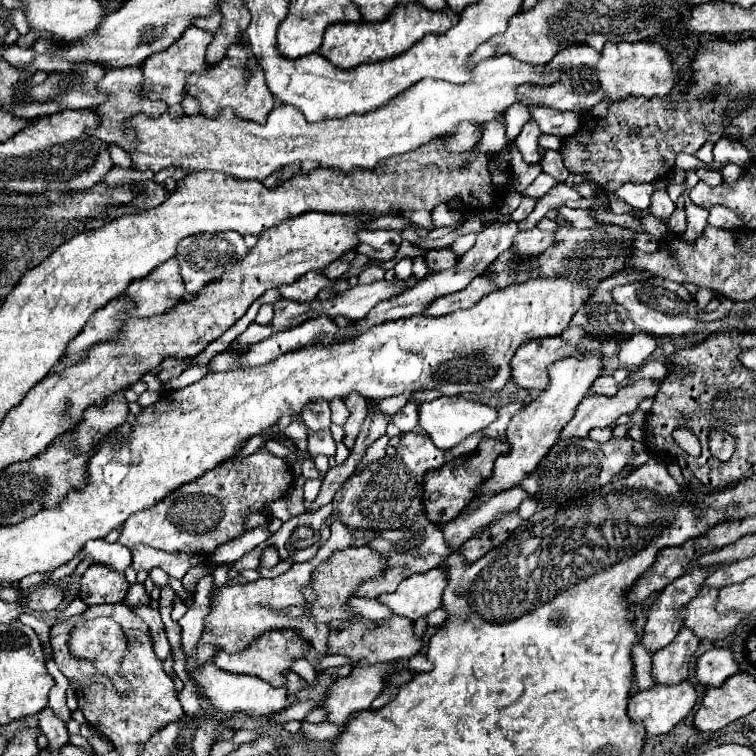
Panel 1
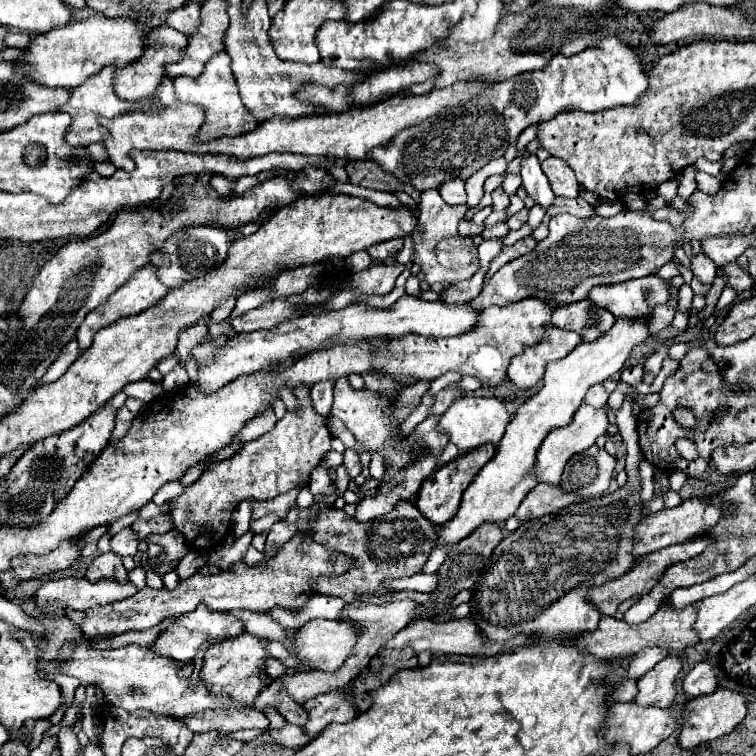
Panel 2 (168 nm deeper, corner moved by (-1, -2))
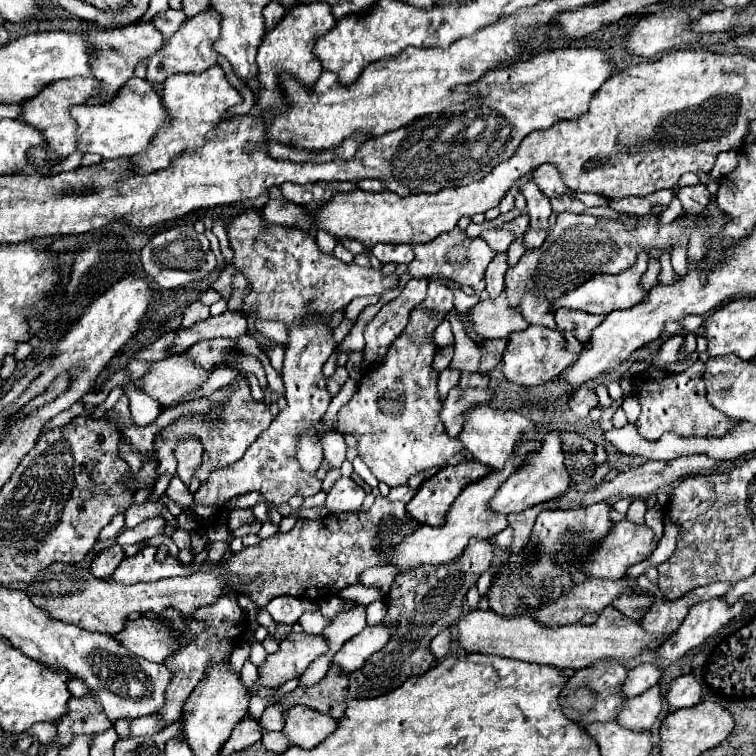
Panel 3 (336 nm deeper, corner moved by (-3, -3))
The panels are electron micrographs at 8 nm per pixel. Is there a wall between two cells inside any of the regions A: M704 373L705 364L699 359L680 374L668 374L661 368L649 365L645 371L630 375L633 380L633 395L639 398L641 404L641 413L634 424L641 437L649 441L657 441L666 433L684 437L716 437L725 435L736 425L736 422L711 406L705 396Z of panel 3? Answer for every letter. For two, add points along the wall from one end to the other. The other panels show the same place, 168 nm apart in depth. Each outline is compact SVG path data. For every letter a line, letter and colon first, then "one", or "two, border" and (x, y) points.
A: one

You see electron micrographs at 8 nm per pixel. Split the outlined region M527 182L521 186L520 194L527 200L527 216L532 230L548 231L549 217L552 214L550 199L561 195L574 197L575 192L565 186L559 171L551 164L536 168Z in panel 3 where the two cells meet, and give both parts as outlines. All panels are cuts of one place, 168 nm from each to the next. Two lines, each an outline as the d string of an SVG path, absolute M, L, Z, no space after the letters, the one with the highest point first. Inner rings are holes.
M543 164L536 168L532 175L529 176L533 179L542 194L545 194L547 198L556 198L561 195L570 195L574 197L575 192L570 191L567 186L565 186L559 171L554 169L551 164Z
M527 178L527 182L521 186L520 194L527 200L527 216L529 218L529 227L532 230L548 231L549 217L552 214L550 198L542 194L533 179Z

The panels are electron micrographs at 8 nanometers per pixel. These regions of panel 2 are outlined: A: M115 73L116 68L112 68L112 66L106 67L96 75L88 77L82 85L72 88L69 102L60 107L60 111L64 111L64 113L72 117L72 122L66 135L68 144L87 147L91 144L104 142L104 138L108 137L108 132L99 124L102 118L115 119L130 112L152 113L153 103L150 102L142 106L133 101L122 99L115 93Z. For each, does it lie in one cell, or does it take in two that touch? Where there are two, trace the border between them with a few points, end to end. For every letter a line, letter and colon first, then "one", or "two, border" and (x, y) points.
A: one

